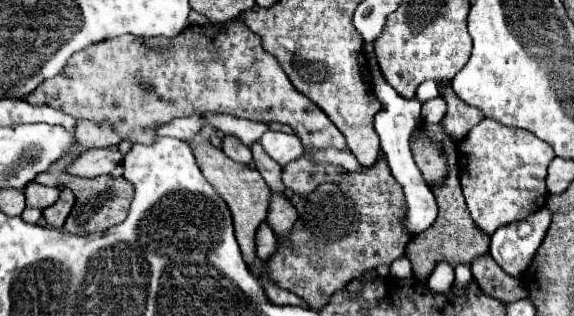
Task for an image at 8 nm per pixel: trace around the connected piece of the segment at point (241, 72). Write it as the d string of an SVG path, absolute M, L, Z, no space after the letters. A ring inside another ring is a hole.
M234 19L234 21L226 23L226 25L190 25L190 27L186 27L182 33L174 35L172 39L170 39L170 37L134 37L134 35L122 35L122 37L116 37L116 39L110 39L110 41L94 43L94 45L90 45L90 47L86 47L86 49L74 53L74 57L70 57L70 61L68 61L68 65L62 69L62 73L58 73L54 79L48 79L46 83L42 83L42 87L38 87L38 91L32 91L32 93L26 97L26 101L28 101L30 105L48 105L48 107L56 107L56 109L60 109L60 111L64 111L64 113L68 113L68 115L74 115L74 119L88 119L88 121L92 121L92 123L106 123L106 121L110 121L112 127L114 127L114 131L120 135L122 141L142 143L142 145L152 145L152 143L156 141L156 137L158 137L158 135L156 135L156 129L158 129L160 125L164 125L164 123L176 119L176 117L190 117L190 115L202 115L202 117L204 117L204 115L228 113L228 115L234 115L234 117L246 117L246 119L264 121L264 123L268 123L268 121L278 121L278 123L290 125L290 127L294 129L294 135L296 135L296 137L302 141L302 145L304 145L302 157L290 161L290 163L282 169L284 185L286 185L290 191L294 191L294 193L306 197L306 195L310 195L318 185L322 185L322 183L340 183L342 177L348 175L348 171L346 171L344 167L326 165L326 163L324 163L324 165L316 165L316 163L314 163L314 159L312 159L312 149L330 149L330 147L336 147L336 149L340 149L340 151L348 151L348 145L346 145L344 135L338 131L338 127L326 117L326 113L324 113L318 105L314 105L306 95L302 95L300 91L296 91L296 87L294 87L294 85L290 83L290 79L286 77L284 69L278 65L276 57L270 55L268 51L264 51L260 37L254 35L240 19Z

